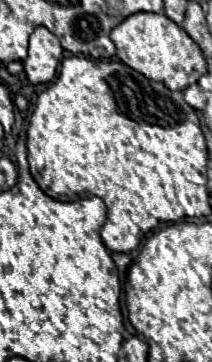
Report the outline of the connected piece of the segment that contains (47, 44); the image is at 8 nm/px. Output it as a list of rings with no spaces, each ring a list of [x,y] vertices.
[[[46,27],[34,29],[30,35],[30,47],[28,57],[24,61],[26,77],[32,85],[48,83],[56,77],[56,69],[62,61],[62,47],[54,33],[50,33]]]

